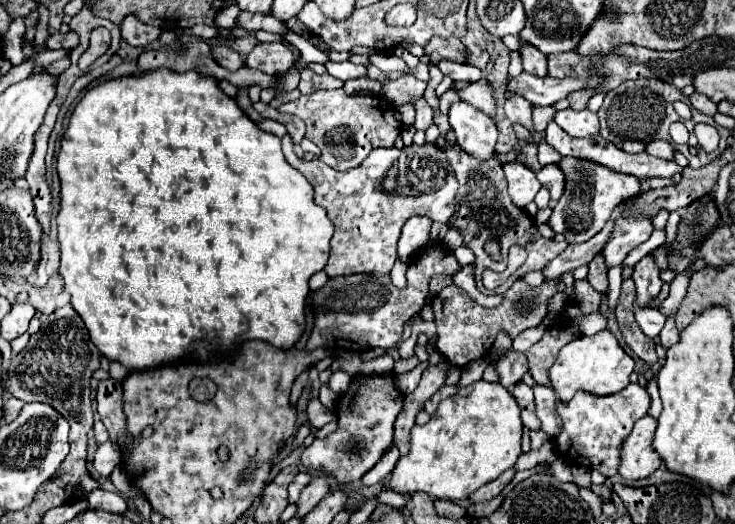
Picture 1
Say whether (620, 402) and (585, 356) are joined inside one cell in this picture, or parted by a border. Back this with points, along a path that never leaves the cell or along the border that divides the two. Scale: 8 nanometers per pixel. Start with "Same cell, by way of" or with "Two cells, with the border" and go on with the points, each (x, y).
Two cells, with the border (558, 401), (562, 401), (564, 404), (570, 403), (571, 399), (578, 392), (590, 393), (592, 396), (611, 396), (615, 393), (620, 393), (630, 383)

